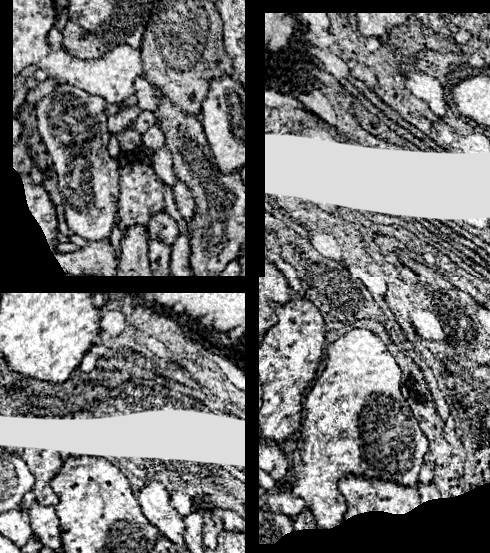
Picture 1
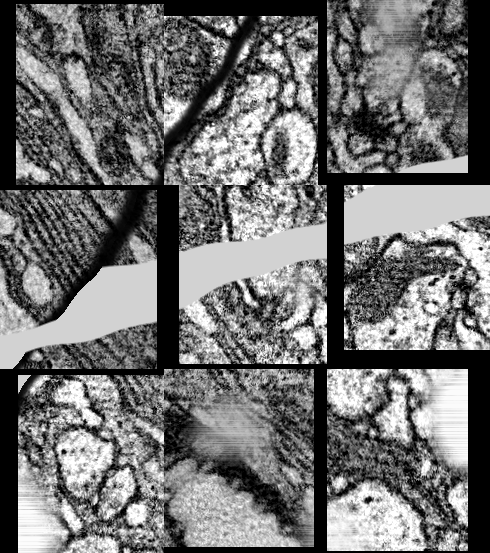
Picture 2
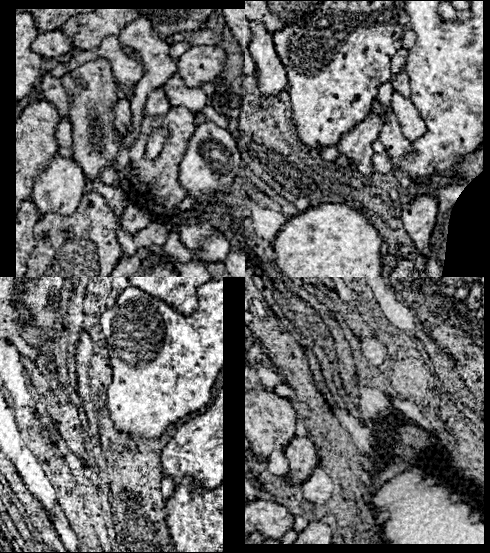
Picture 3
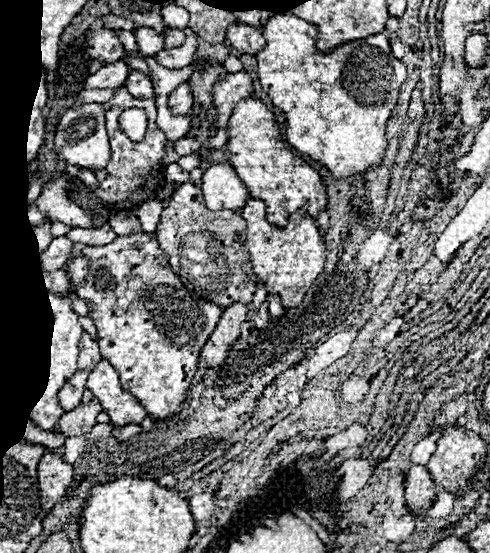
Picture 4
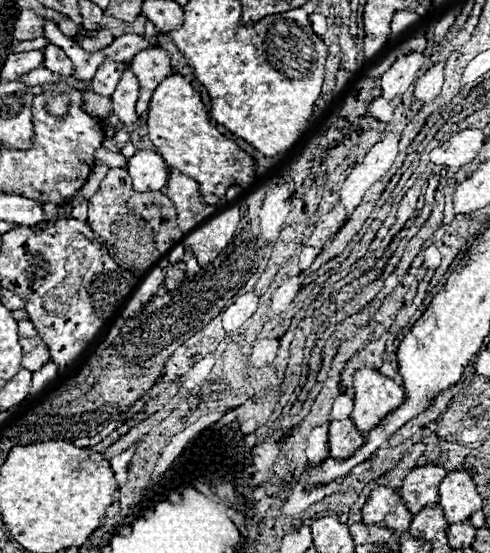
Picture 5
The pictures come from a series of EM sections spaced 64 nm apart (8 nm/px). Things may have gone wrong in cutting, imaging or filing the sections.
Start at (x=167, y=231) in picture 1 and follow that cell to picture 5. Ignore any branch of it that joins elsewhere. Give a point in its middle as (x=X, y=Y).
(x=54, y=60)

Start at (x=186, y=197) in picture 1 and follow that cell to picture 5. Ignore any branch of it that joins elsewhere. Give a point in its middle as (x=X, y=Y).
(x=108, y=76)

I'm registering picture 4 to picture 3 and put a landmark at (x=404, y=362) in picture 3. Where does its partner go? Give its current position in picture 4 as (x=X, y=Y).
(x=327, y=391)

